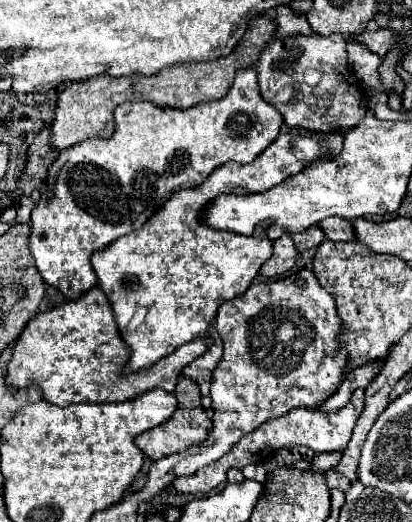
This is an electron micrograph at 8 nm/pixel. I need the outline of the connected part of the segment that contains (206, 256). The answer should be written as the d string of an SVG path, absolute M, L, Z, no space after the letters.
M294 131L282 133L274 141L274 145L270 145L262 155L258 155L254 163L248 165L226 163L214 169L214 173L210 173L210 177L200 187L174 193L162 205L162 209L154 217L150 217L150 221L146 221L142 229L116 239L106 249L96 251L92 255L92 267L98 275L98 287L106 293L108 301L112 303L112 311L122 331L122 337L132 349L132 357L126 365L126 373L150 367L158 359L170 355L176 347L192 341L194 337L202 337L208 331L210 323L214 321L218 307L224 301L242 295L250 287L252 279L258 275L260 267L268 261L268 257L272 257L272 241L266 237L266 229L270 227L270 221L260 223L254 229L254 233L248 237L228 233L228 231L216 231L202 221L202 215L210 205L210 201L214 201L218 195L252 195L252 193L268 191L278 183L282 183L286 177L300 173L312 161L318 161L322 157L326 159L338 157L342 151L342 141L344 137L340 131L332 131L326 135L294 133Z

